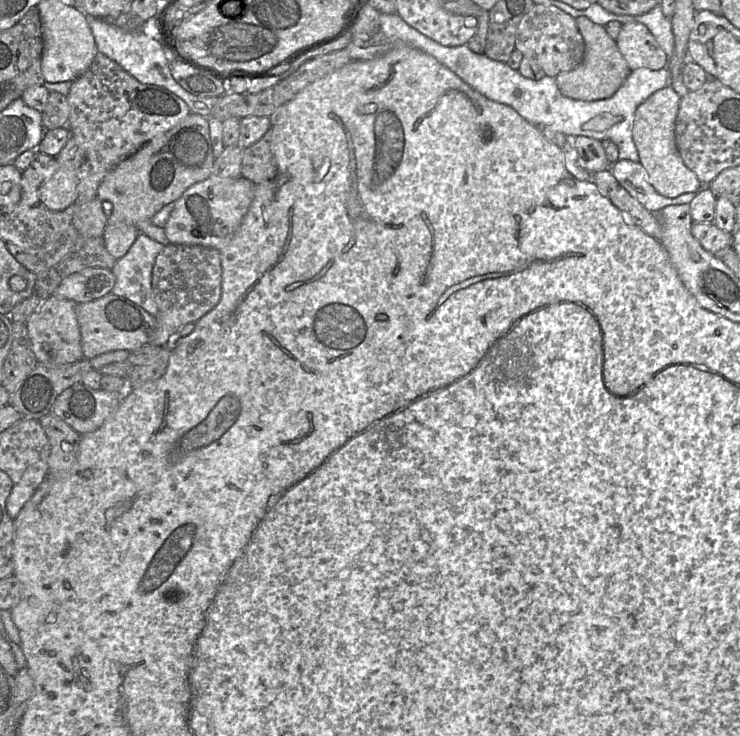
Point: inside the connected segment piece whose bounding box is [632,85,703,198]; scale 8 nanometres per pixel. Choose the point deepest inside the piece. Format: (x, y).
(653, 132)

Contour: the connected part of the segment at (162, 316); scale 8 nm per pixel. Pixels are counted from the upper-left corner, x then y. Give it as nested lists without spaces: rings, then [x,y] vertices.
[[[169,243],[157,255],[152,269],[152,290],[158,306],[157,328],[148,344],[166,346],[172,351],[172,342],[181,327],[189,322],[196,323],[209,313],[220,301],[222,292],[222,268],[219,251],[200,245],[178,245]]]

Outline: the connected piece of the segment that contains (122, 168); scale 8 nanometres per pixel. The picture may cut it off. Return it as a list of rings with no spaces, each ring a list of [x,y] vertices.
[[[190,113],[176,126],[143,145],[134,155],[120,162],[105,175],[99,185],[97,198],[101,202],[111,204],[107,223],[127,224],[138,228],[140,223],[151,221],[158,211],[179,199],[190,186],[209,178],[212,175],[214,162],[208,118]]]

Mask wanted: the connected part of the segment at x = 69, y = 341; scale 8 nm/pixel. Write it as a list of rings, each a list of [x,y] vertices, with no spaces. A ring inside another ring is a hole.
[[[51,294],[30,314],[26,327],[31,342],[31,348],[38,363],[63,365],[84,358],[81,346],[81,334],[75,314],[76,303]],[[56,350],[55,357],[49,357],[47,351]]]

